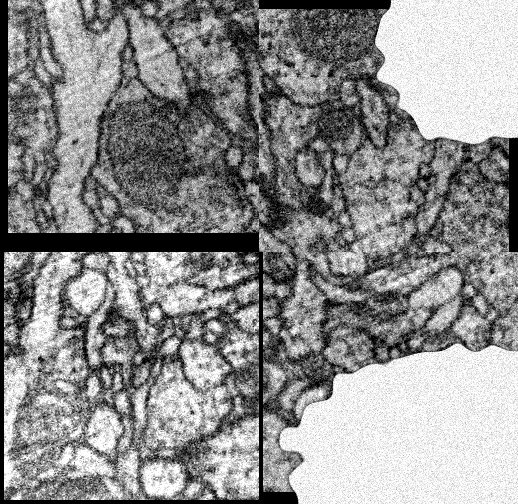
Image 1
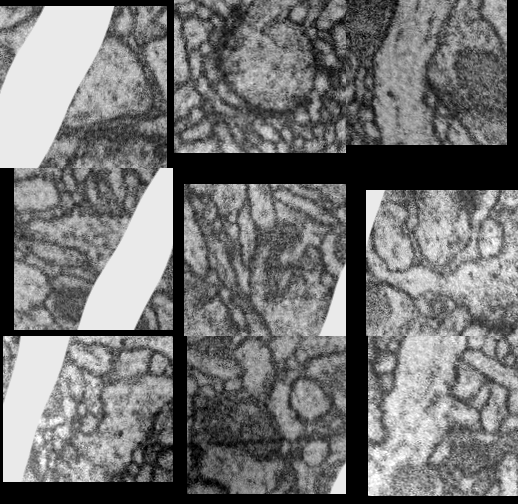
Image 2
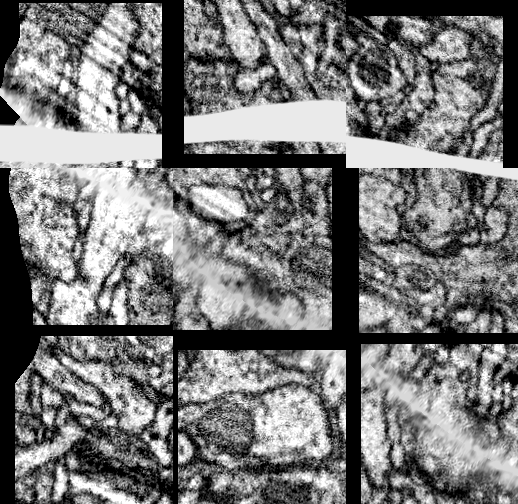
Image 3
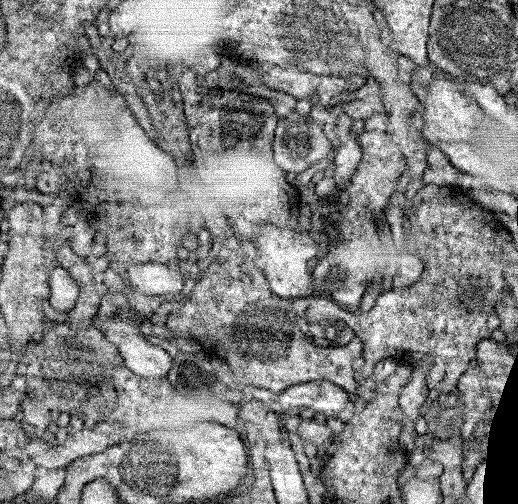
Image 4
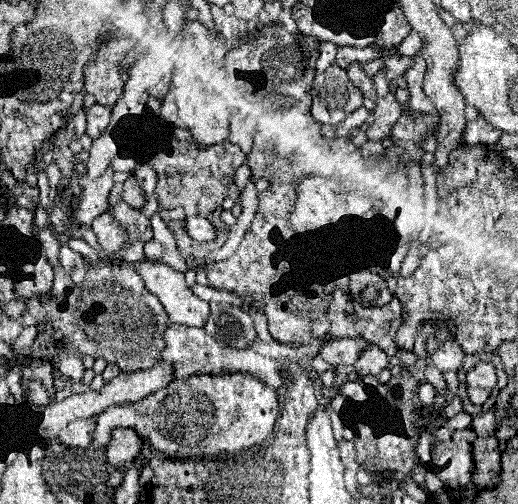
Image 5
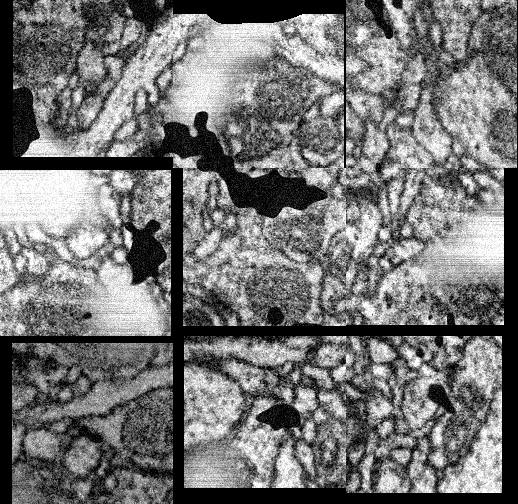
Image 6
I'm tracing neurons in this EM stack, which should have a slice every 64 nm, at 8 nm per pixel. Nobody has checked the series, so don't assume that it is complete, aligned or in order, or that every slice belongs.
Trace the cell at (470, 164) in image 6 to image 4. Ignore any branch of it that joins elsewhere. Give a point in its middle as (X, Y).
(443, 176)

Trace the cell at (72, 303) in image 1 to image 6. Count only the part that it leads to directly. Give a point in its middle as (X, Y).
(84, 241)

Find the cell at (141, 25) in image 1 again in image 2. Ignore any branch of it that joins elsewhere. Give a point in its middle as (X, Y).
(497, 9)

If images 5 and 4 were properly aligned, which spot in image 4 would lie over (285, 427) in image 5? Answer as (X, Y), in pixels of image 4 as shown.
(251, 472)

